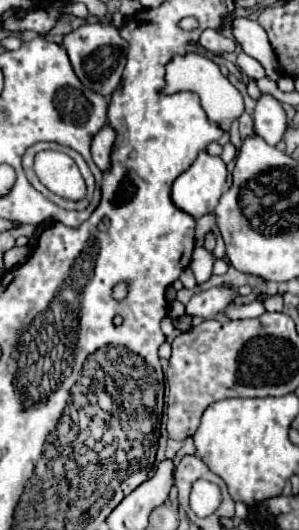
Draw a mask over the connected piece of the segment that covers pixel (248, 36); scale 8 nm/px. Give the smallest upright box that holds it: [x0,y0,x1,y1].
[232,17,278,81]

